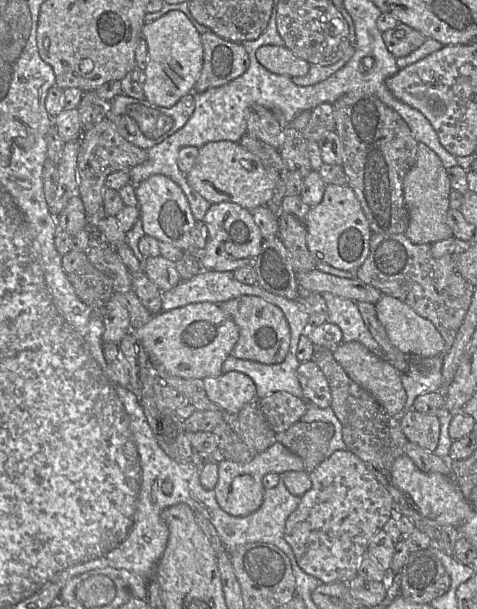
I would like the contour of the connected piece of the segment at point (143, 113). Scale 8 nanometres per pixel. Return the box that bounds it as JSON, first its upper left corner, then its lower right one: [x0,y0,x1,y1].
[107,94,195,149]

